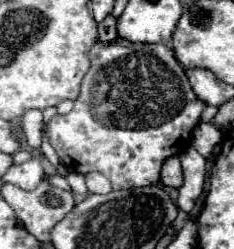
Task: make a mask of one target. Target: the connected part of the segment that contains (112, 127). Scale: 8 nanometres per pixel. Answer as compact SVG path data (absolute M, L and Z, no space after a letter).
M117 40L117 42L97 42L93 48L91 48L91 68L87 72L87 76L83 78L83 84L81 84L81 92L79 92L79 98L75 100L75 106L69 114L57 114L53 116L49 122L45 122L43 130L45 130L45 136L47 140L51 142L51 146L55 148L55 152L59 154L61 162L73 170L73 172L81 172L81 174L87 174L87 172L101 172L103 176L107 176L113 184L113 190L123 190L123 188L137 188L137 186L151 186L151 184L157 184L159 182L159 172L161 172L161 164L171 158L171 156L177 156L181 154L187 146L189 146L189 140L191 140L191 134L193 134L193 128L199 124L199 116L205 108L205 104L195 96L193 88L189 86L189 80L185 76L185 70L183 66L175 60L173 56L173 50L167 46L167 44L131 44L127 40Z

